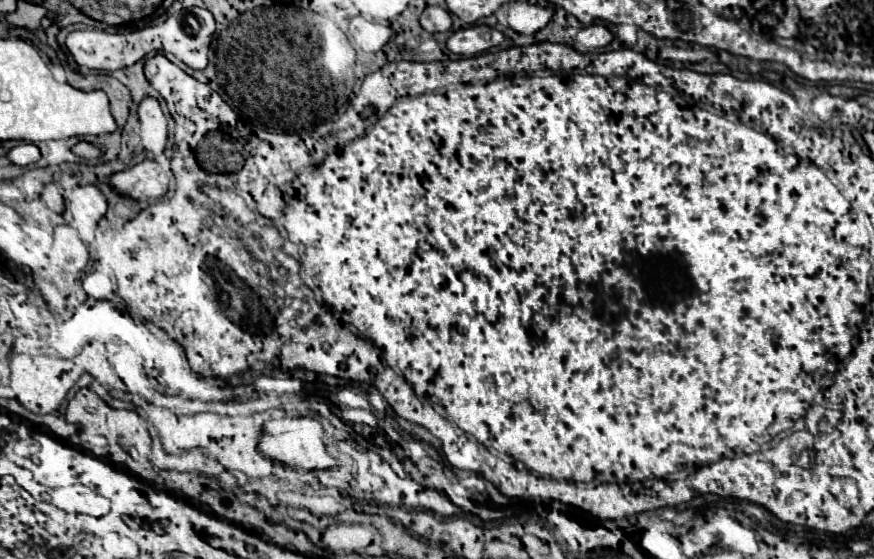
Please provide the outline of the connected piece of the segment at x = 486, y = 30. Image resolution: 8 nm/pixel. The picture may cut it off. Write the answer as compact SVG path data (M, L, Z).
M472 26L472 28L462 28L454 32L446 44L448 44L448 50L454 54L474 56L502 42L504 42L504 34L500 30L490 26Z

